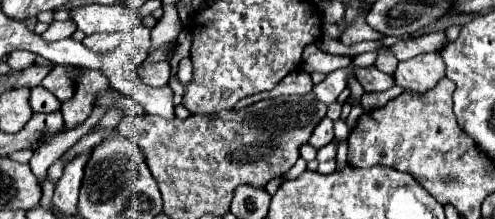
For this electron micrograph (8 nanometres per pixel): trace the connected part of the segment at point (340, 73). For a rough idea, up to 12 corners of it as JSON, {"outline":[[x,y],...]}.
{"outline":[[341,68],[313,88],[325,104],[335,102],[353,68]]}

